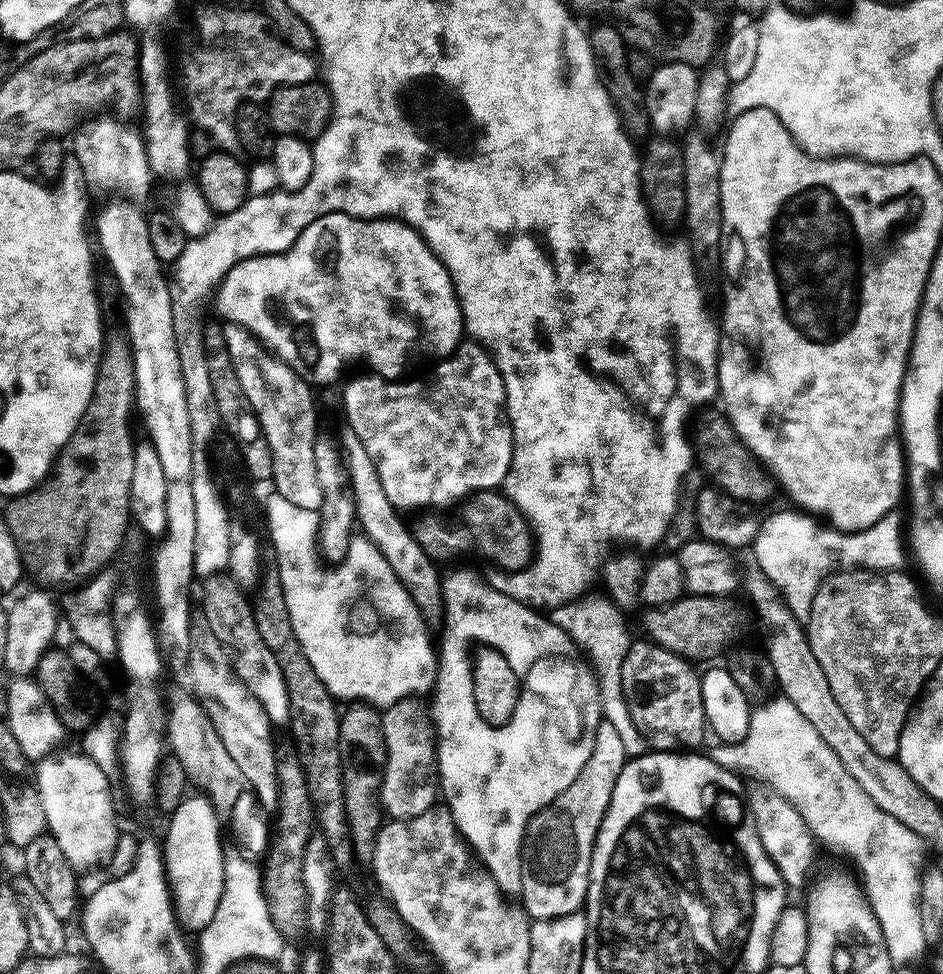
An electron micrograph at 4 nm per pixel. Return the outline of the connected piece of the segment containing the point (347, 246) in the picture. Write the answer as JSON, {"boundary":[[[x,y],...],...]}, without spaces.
{"boundary":[[[331,212],[320,216],[300,235],[304,239],[304,248],[308,248],[308,324],[300,320],[300,348],[308,348],[308,356],[302,357],[309,365],[315,384],[332,384],[340,376],[347,364],[369,364],[371,371],[385,380],[399,381],[409,375],[408,368],[420,364],[423,360],[439,362],[455,352],[465,335],[464,315],[460,309],[460,299],[456,297],[456,287],[452,285],[452,276],[444,266],[443,260],[425,244],[418,232],[395,218],[377,218],[361,220],[359,216],[348,216],[344,212]]]}

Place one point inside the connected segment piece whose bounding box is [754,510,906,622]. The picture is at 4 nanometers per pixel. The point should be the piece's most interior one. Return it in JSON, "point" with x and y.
{"point":[800,554]}

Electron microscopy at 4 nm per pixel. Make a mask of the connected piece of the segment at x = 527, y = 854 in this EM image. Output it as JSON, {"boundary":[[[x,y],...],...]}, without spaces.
{"boundary":[[[606,722],[594,734],[590,758],[578,770],[578,778],[558,794],[551,804],[537,812],[524,828],[522,875],[518,881],[524,895],[522,907],[533,921],[553,921],[579,913],[588,898],[588,875],[596,835],[604,821],[618,774],[626,763],[621,736]]]}

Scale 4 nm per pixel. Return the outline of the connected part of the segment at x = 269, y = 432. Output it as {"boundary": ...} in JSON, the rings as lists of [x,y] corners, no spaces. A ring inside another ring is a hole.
{"boundary":[[[231,322],[225,323],[223,325],[224,337],[226,338],[226,346],[230,350],[230,358],[234,362],[234,370],[238,370],[238,383],[242,385],[242,391],[246,393],[246,398],[250,402],[250,406],[254,410],[254,414],[258,418],[260,423],[260,428],[264,432],[264,437],[266,442],[270,446],[272,451],[272,457],[274,458],[274,474],[272,475],[271,483],[276,484],[277,497],[280,500],[285,500],[286,502],[294,502],[294,506],[302,506],[302,510],[310,510],[311,512],[319,512],[322,506],[322,486],[318,486],[318,466],[314,462],[314,454],[316,453],[316,441],[318,439],[318,433],[316,433],[316,404],[312,401],[312,392],[308,389],[310,387],[309,381],[303,380],[301,373],[295,368],[291,368],[289,364],[285,364],[284,361],[277,358],[277,356],[272,355],[251,332],[245,330],[240,324],[233,324]]]}

